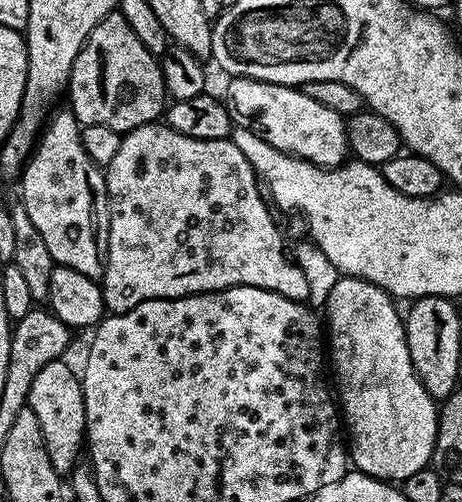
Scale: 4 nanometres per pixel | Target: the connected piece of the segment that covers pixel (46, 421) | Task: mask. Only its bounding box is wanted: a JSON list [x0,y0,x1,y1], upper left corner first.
[27,359,87,477]

